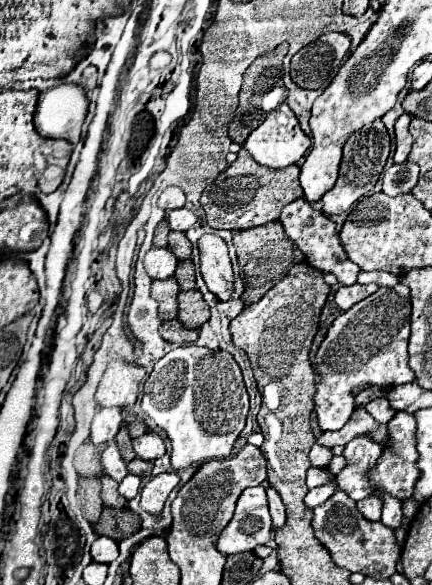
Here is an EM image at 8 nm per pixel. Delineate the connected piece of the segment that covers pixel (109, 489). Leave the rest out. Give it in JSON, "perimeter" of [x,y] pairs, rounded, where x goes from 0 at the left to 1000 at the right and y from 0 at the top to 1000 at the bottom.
{"perimeter":[[[238,812],[234,815],[234,829],[238,829],[238,836],[234,836],[234,853],[238,853],[238,863],[243,867],[262,867],[262,870],[285,870],[289,863],[294,863],[294,853],[285,850],[285,846],[275,846],[275,839],[271,839],[271,822],[262,822],[262,819],[252,819],[248,812]]]}

